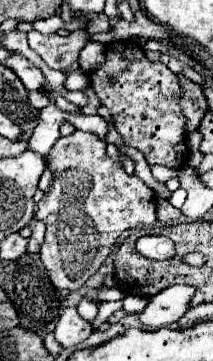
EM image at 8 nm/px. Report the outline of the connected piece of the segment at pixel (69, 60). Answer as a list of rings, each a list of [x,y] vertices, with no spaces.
[[[31,30],[27,34],[31,50],[35,50],[49,68],[61,70],[65,74],[79,70],[79,52],[89,42],[89,34],[85,30],[75,30],[69,36],[59,34],[39,34]]]

